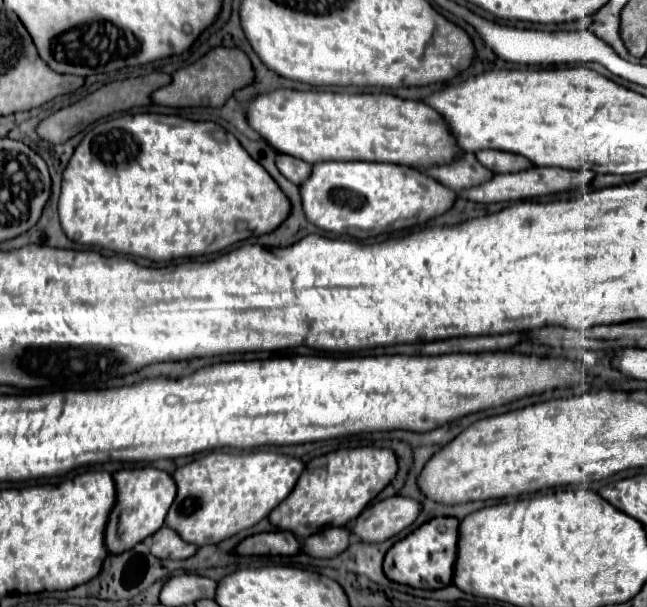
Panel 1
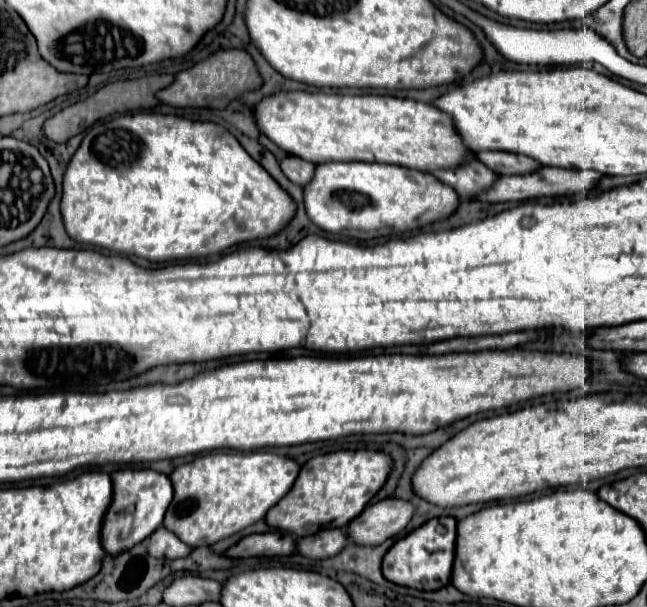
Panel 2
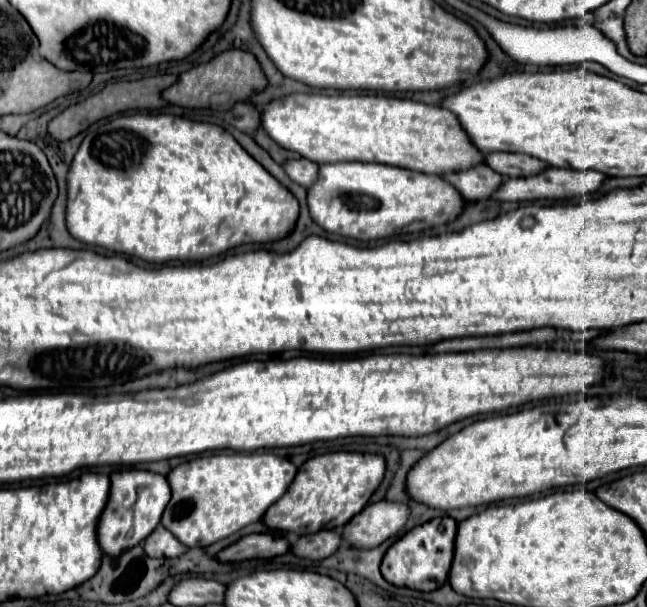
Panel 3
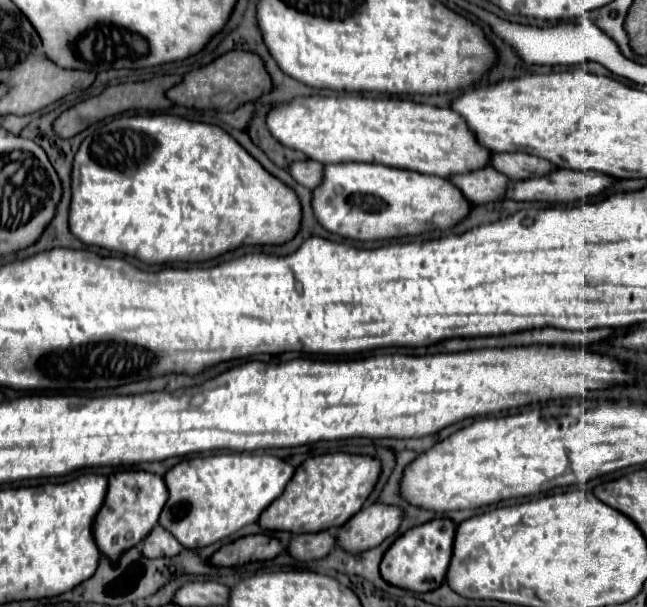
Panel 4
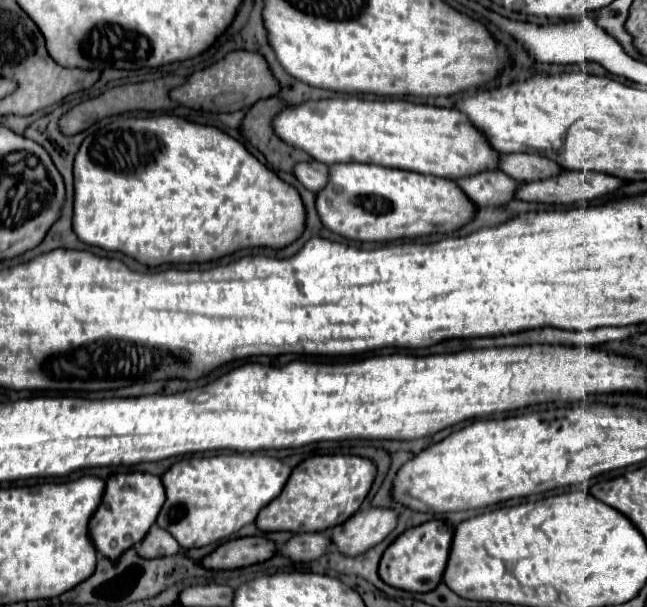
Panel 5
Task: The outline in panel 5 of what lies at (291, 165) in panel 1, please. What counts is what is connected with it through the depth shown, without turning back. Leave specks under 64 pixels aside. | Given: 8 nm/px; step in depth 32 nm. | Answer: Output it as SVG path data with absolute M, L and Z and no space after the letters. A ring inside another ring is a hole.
M300 162L294 168L296 178L310 190L310 192L320 192L324 184L328 184L328 166L322 162Z

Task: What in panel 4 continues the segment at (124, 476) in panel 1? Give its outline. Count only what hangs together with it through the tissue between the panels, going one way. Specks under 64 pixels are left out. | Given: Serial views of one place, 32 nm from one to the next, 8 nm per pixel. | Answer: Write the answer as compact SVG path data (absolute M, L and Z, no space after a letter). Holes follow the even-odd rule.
M116 472L108 478L108 492L104 498L104 508L96 514L96 524L92 524L92 534L96 536L96 546L108 558L116 558L128 548L138 546L152 526L168 500L168 490L162 476L148 472Z

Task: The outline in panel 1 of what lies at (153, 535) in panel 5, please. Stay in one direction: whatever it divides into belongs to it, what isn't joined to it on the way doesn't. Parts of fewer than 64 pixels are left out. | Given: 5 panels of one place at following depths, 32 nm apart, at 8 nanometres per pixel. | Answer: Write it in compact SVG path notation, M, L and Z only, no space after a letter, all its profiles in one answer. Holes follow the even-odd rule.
M162 526L152 538L150 538L150 552L156 558L172 558L172 560L182 560L190 558L196 552L196 546L184 542L174 530Z

